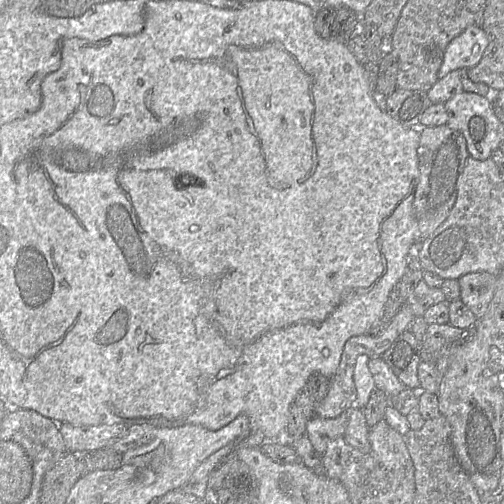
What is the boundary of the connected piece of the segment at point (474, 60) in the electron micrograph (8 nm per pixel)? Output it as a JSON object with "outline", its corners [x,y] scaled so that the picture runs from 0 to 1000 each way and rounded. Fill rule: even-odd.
{"outline":[[[952,52],[927,54],[891,83],[869,141],[869,155],[875,157],[905,137],[931,137],[944,131],[956,117],[966,91],[966,69]]]}

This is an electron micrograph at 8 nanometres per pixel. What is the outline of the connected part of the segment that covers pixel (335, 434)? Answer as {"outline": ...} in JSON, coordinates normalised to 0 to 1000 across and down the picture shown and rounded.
{"outline":[[[685,815],[663,831],[641,831],[623,825],[607,845],[607,865],[625,895],[643,903],[655,875],[681,867],[690,843],[690,819]]]}

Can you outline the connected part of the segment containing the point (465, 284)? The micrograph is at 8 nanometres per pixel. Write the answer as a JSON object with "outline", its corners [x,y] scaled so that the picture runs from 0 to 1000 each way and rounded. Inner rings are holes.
{"outline":[[[940,540],[909,554],[913,595],[952,633],[966,617],[984,579],[986,548]]]}

